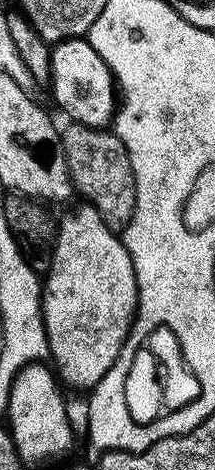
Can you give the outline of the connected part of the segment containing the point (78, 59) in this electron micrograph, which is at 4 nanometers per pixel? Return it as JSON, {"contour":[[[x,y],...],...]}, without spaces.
{"contour":[[[87,38],[64,39],[52,47],[50,57],[52,99],[73,123],[87,127],[107,128],[118,110],[118,88],[111,69],[98,57]]]}

